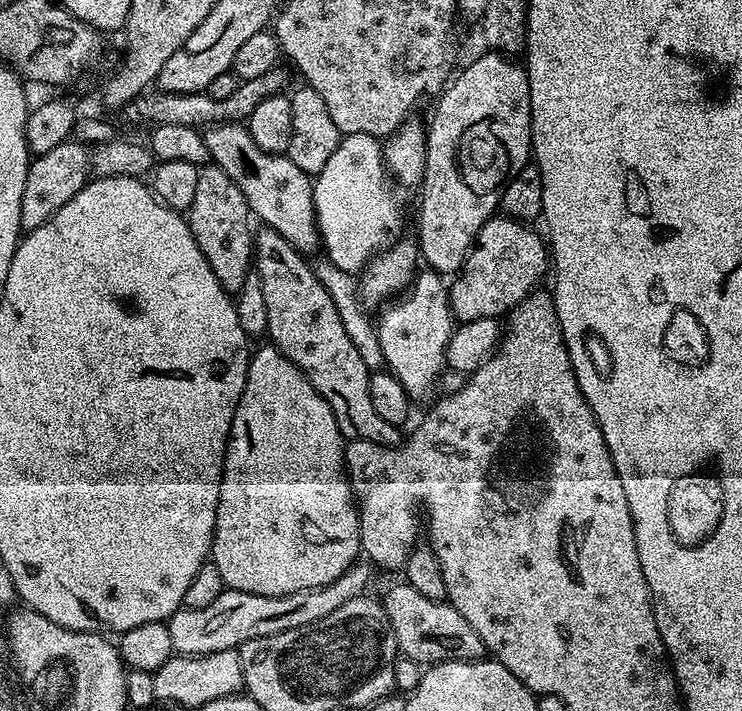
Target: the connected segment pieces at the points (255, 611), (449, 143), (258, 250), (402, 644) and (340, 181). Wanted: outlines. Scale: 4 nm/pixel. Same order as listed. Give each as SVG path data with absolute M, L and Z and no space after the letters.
M357 562L348 567L342 578L330 582L324 588L298 590L285 596L259 596L229 588L218 594L218 598L210 602L210 606L202 606L202 610L190 610L181 606L166 622L173 653L201 656L214 654L218 650L240 649L254 638L266 638L270 634L298 630L298 626L310 626L326 618L326 614L334 614L338 606L346 606L346 602L365 595L369 591L367 588L372 580L372 572L374 573L374 568L371 563Z
M495 50L485 53L464 69L461 67L460 77L458 72L439 93L432 121L426 124L428 149L424 183L418 189L418 252L431 271L441 274L460 271L476 242L476 235L500 208L504 187L518 170L529 164L532 156L532 107L527 71L507 55Z
M267 226L255 229L254 270L262 282L262 295L266 297L267 339L275 344L283 356L290 358L290 362L294 362L294 366L298 366L298 370L306 374L314 390L318 390L318 394L326 398L326 402L334 410L334 418L338 422L340 433L348 440L369 440L385 446L399 445L402 440L401 429L395 424L386 422L386 418L382 418L375 412L370 402L370 382L368 381L370 371L366 363L362 362L361 355L358 354L349 335L346 334L338 308L327 293L326 286L322 286L315 276L313 265L309 262L307 264L304 260L307 259L297 248L290 246L290 242L286 242L286 238L278 234L278 230Z
M399 583L382 596L382 603L396 635L396 647L407 659L421 666L431 666L451 660L478 660L485 655L482 638L478 638L474 626L470 626L452 604L425 598L414 586Z
M370 134L345 135L340 145L330 154L330 162L315 173L312 186L312 208L316 212L316 230L326 259L339 269L359 273L377 252L383 252L389 244L401 239L404 228L404 212L396 197L393 177L384 162L381 141Z

